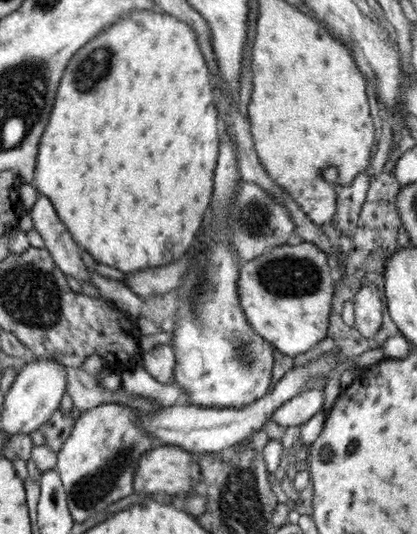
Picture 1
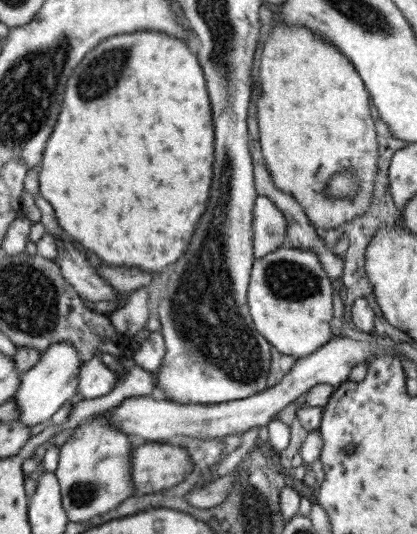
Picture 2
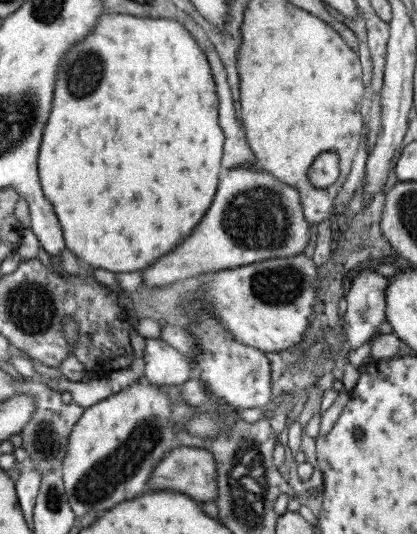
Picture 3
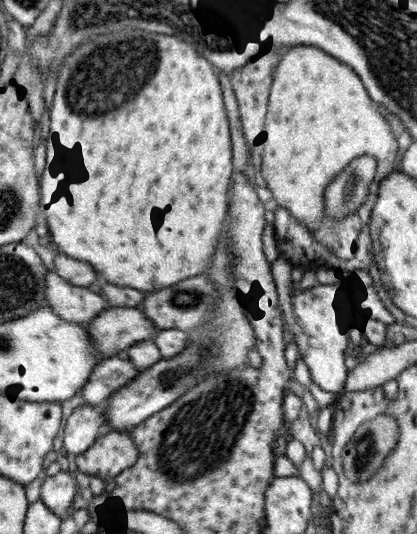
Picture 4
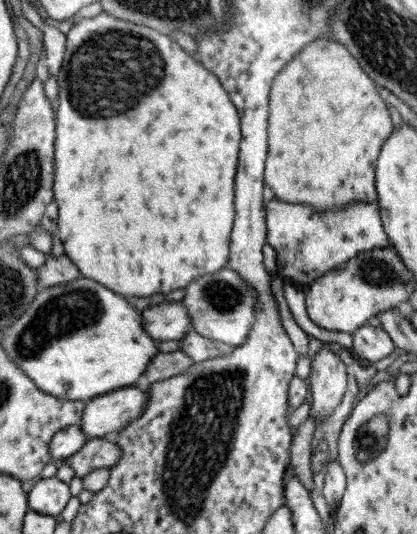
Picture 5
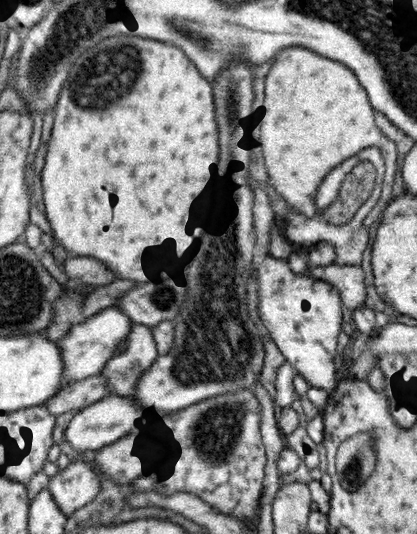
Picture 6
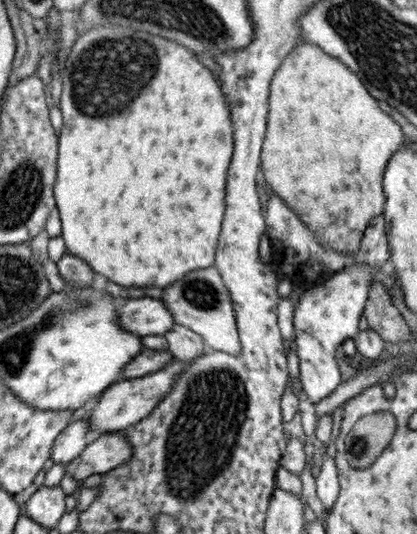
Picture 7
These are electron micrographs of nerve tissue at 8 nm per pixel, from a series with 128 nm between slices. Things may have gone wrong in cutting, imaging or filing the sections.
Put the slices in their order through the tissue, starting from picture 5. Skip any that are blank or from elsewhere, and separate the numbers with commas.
5, 7, 4, 6, 2, 1, 3

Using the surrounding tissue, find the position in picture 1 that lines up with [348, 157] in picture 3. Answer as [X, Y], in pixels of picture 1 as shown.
[351, 157]

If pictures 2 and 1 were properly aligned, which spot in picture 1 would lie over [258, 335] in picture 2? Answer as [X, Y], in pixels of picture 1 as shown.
[261, 331]

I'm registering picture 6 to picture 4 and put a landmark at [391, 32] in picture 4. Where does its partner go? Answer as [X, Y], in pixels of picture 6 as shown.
[386, 29]

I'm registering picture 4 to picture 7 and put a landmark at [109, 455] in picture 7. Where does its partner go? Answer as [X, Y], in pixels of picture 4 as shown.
[103, 456]

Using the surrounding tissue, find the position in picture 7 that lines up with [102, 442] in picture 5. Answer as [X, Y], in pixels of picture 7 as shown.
[98, 443]

